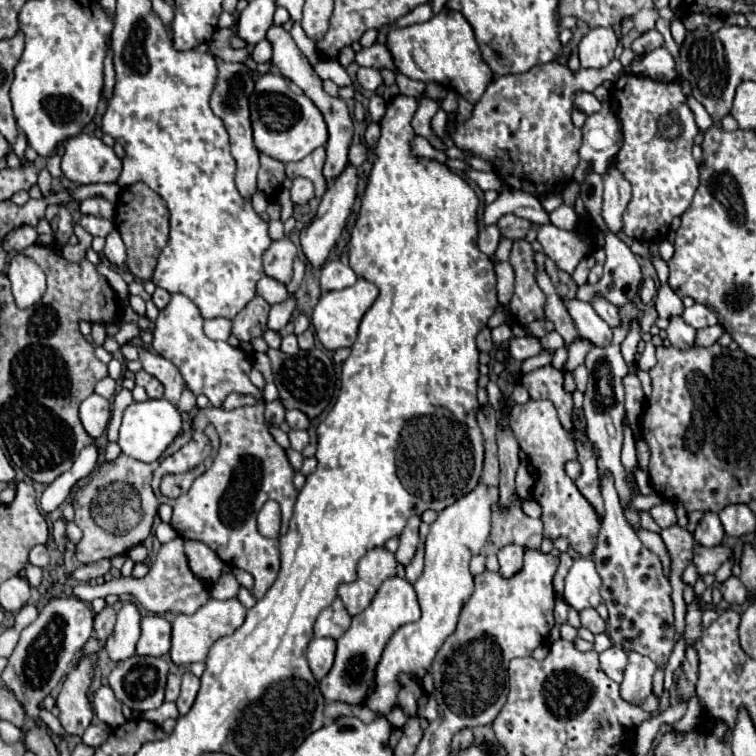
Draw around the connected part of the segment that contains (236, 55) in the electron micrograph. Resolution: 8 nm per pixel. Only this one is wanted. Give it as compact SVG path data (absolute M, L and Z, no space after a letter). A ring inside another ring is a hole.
M226 28L226 30L216 30L214 32L214 36L212 36L212 40L208 42L208 46L210 46L210 52L216 56L216 58L220 58L220 60L224 60L224 62L244 62L246 58L248 58L248 52L246 50L232 50L230 46L228 46L228 40L230 40L230 36L234 34L234 28Z

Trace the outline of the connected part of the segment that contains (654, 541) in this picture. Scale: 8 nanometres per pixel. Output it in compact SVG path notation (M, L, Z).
M640 530L640 532L638 532L638 538L642 540L642 544L644 544L648 550L652 550L652 554L656 554L656 556L660 558L660 562L662 562L662 566L664 566L664 574L670 576L670 564L672 564L672 560L668 558L668 550L664 550L662 538L660 538L658 534L654 534L654 532L648 532L648 530Z

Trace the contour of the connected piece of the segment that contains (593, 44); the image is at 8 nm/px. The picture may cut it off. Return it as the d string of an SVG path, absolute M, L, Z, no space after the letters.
M590 28L580 44L578 44L578 56L582 68L602 68L610 64L616 50L616 34L612 28Z

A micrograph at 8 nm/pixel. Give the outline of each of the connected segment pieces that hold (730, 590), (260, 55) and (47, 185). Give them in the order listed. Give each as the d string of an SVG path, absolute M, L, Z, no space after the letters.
M730 576L726 582L722 582L720 592L728 604L744 604L748 600L748 590L736 576Z
M268 40L258 42L258 44L254 46L254 50L252 50L250 56L252 56L252 60L254 60L256 64L270 62L270 58L272 58L272 46L270 46L270 42L268 42Z
M44 168L42 171L39 172L37 184L44 197L47 197L51 193L51 181L52 177L47 168Z

